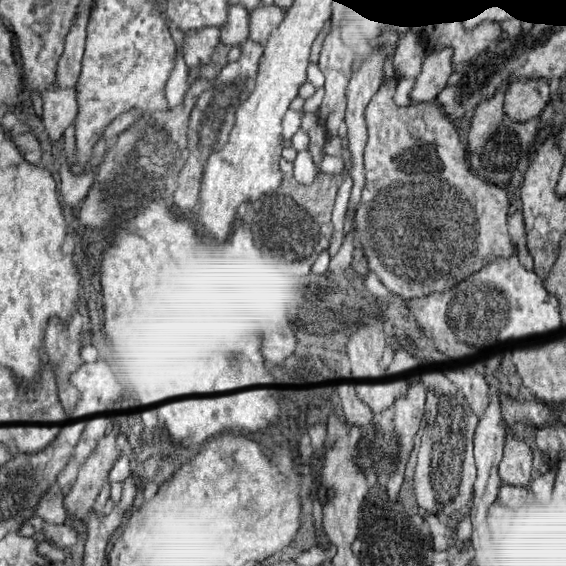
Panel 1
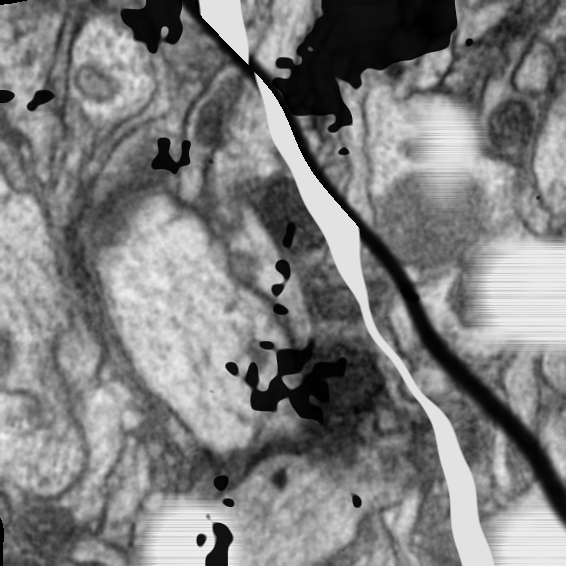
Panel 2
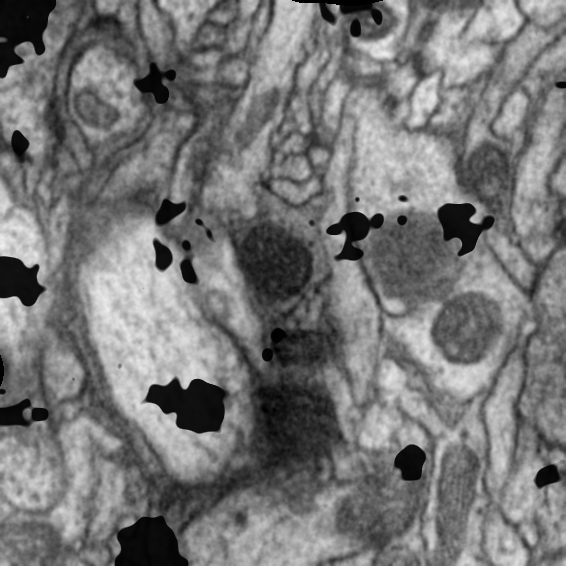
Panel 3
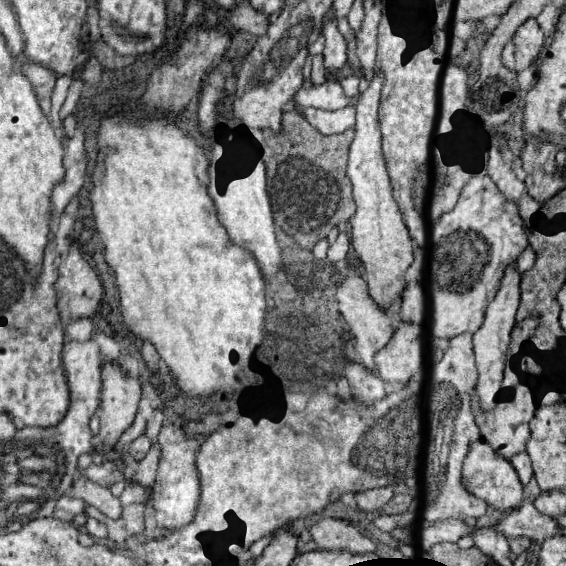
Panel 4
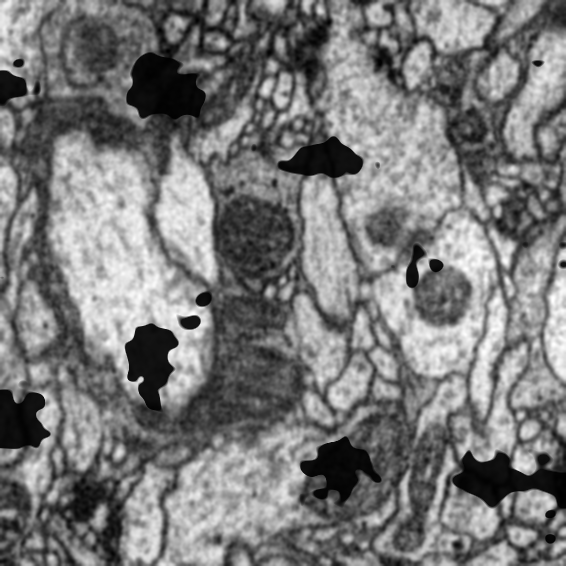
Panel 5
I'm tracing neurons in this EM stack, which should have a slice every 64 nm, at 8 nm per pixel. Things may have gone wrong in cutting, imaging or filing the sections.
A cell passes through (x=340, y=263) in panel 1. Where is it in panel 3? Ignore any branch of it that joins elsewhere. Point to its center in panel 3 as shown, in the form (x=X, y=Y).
(x=315, y=308)

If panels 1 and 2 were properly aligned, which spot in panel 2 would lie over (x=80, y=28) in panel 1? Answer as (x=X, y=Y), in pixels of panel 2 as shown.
(x=64, y=51)

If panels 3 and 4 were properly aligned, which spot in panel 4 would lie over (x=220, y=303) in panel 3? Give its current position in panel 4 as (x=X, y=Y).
(x=250, y=230)

